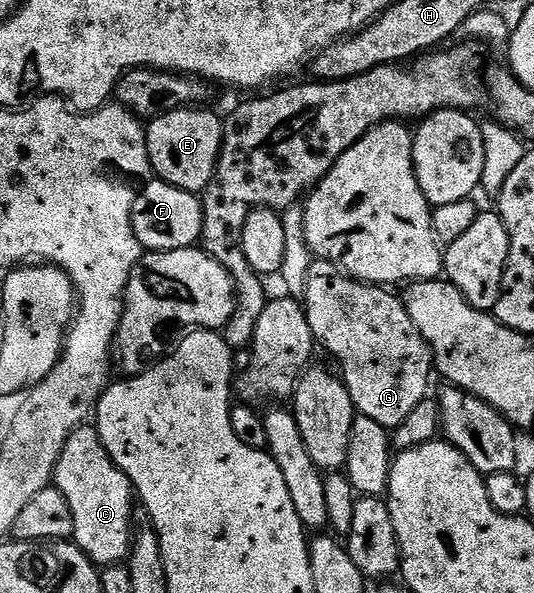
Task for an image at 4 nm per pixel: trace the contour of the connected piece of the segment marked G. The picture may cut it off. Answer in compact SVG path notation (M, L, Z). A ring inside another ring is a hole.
M316 259L310 265L302 306L317 344L321 348L325 347L340 362L339 374L357 412L370 417L370 421L378 421L378 425L395 429L402 425L402 421L406 421L406 417L410 417L410 413L414 413L414 409L418 409L421 401L429 398L428 382L432 375L434 379L434 364L432 348L422 333L418 333L414 321L410 321L410 313L404 307L403 298L396 296L395 299L388 291L391 290L352 278L347 271L330 261Z

